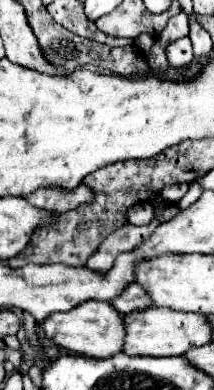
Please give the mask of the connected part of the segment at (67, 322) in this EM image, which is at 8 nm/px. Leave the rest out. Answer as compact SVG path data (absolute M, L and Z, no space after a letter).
M89 300L85 304L79 304L71 312L57 312L55 316L49 316L41 324L41 330L57 346L71 350L75 354L81 354L81 356L91 356L91 358L101 360L101 358L109 358L109 356L123 352L123 344L125 344L123 318L125 316L121 312L117 312L111 304Z

